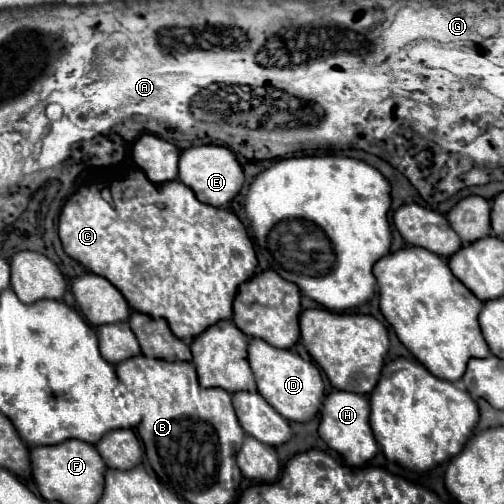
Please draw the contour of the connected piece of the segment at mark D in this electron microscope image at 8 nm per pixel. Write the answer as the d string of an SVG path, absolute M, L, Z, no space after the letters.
M263 339L249 341L249 363L255 373L257 391L283 415L287 421L311 421L323 401L323 379L319 369L311 361L303 361L297 353L289 349L277 349Z

